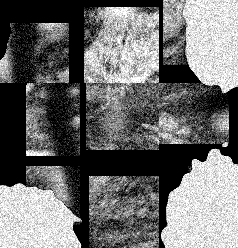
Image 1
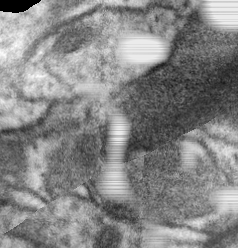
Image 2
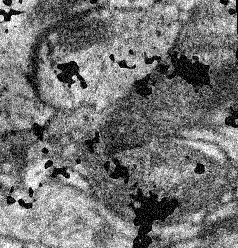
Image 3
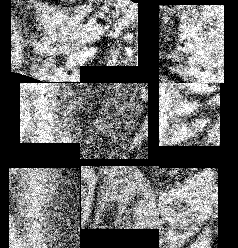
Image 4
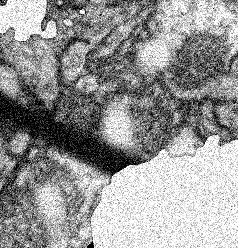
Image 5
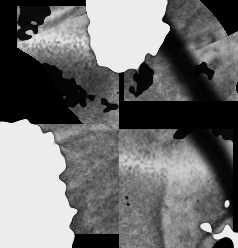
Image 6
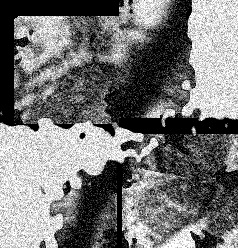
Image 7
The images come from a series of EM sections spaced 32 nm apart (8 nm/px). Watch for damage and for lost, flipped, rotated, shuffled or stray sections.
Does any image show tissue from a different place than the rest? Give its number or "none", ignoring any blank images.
5

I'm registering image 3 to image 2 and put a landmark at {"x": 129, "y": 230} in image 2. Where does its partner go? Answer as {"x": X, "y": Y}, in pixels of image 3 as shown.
{"x": 133, "y": 230}

